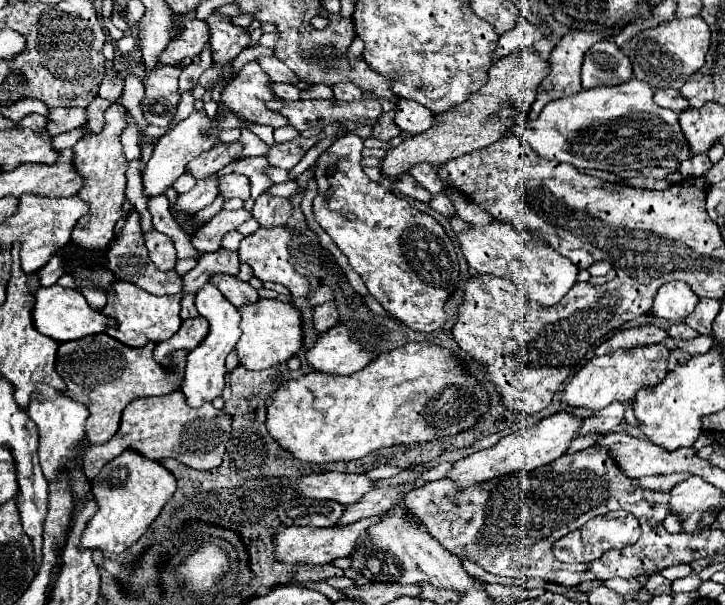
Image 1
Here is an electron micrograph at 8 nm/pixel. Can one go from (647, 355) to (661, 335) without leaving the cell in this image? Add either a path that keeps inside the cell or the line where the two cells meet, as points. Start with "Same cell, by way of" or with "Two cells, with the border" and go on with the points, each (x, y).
Two cells, with the border (596, 355), (601, 357), (610, 355), (612, 352), (618, 351), (618, 348), (635, 348), (642, 347), (644, 344), (664, 343)

